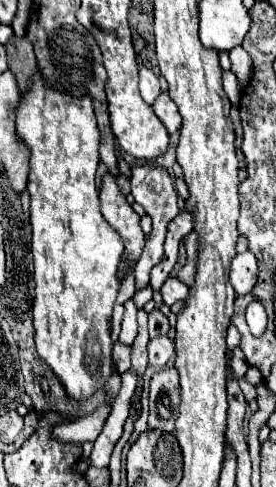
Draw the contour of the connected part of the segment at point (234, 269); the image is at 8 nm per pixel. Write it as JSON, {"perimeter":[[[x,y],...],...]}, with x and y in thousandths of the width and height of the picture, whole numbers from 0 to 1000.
{"perimeter":[[[909,515],[859,524],[837,540],[837,585],[859,606],[888,606],[931,577],[931,528]]]}

